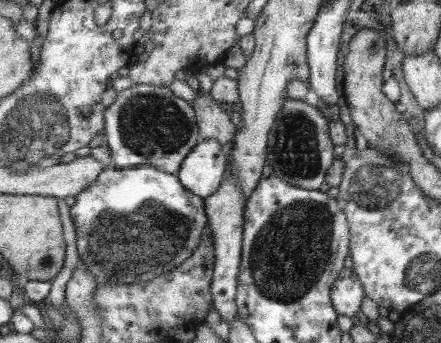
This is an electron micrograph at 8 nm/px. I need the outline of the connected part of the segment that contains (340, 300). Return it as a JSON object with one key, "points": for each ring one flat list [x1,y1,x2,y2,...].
{"points":[[351,269,340,271,331,288,331,305,336,313,354,319,364,297,362,285]]}

